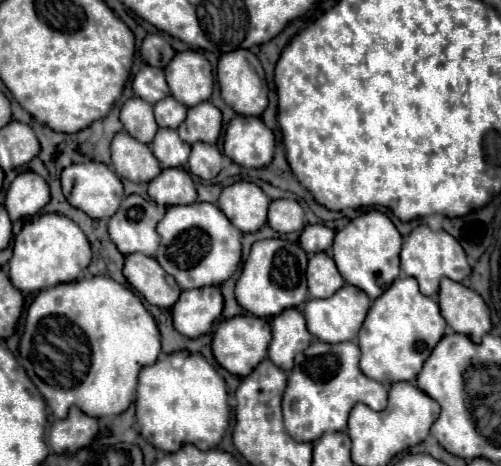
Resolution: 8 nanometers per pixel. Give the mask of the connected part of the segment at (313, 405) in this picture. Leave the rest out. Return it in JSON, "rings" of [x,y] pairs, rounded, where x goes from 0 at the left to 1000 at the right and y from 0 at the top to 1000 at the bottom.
{"rings":[[[627,730],[599,764],[575,803],[575,828],[563,854],[567,914],[595,948],[627,948],[651,927],[691,923],[695,884],[711,863],[727,863],[743,880],[770,876],[774,837],[766,824],[723,803],[719,785],[719,747],[711,734],[647,738]]]}

